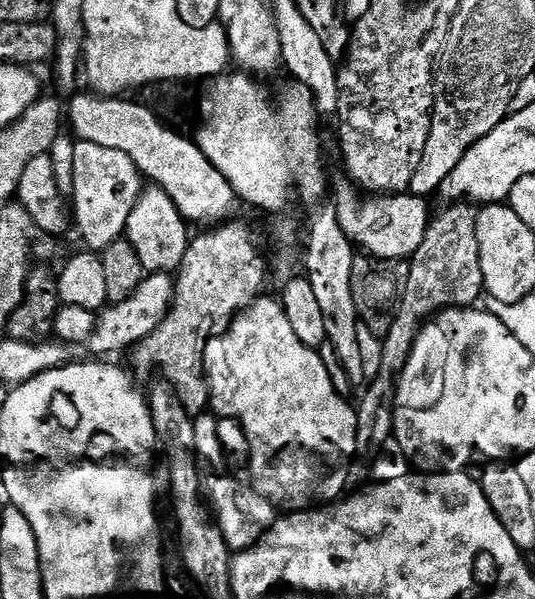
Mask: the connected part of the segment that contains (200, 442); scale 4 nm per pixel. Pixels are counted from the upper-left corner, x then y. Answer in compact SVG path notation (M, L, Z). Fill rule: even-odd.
M202 414L194 420L194 450L196 475L200 481L201 491L206 491L210 499L209 511L213 523L217 524L228 542L231 553L244 551L258 541L273 526L276 519L276 506L268 498L261 496L249 483L241 484L230 473L226 465L226 452L222 449L222 436L218 433L218 420L211 414Z

